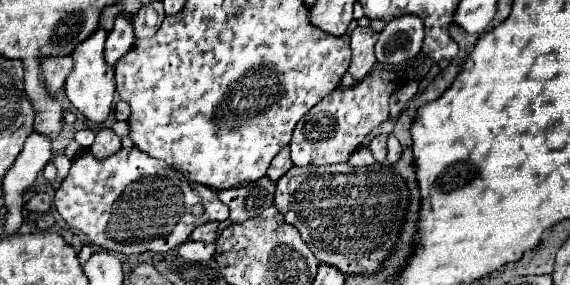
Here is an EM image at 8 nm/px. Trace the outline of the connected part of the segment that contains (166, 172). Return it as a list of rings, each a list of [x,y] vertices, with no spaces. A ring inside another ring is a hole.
[[[123,148],[103,162],[93,158],[91,152],[85,152],[83,156],[75,158],[69,176],[55,192],[55,208],[67,222],[67,226],[83,232],[89,242],[101,246],[103,250],[127,256],[141,252],[169,252],[171,248],[187,242],[189,234],[197,228],[197,224],[225,222],[229,218],[227,206],[217,198],[217,192],[213,188],[187,180],[181,172],[175,172],[165,162],[151,158],[139,148]],[[193,204],[205,206],[205,214],[201,218],[191,216]]]

